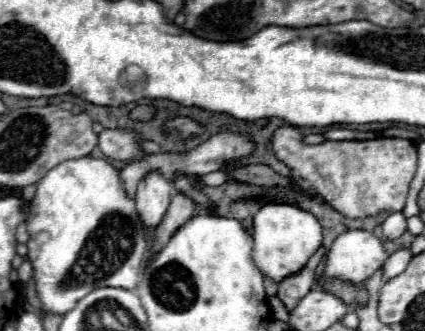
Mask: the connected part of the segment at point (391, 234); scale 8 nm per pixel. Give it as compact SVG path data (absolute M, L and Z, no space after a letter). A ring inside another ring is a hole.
M401 211L391 213L385 221L383 221L383 235L385 239L397 239L407 231L407 219Z

